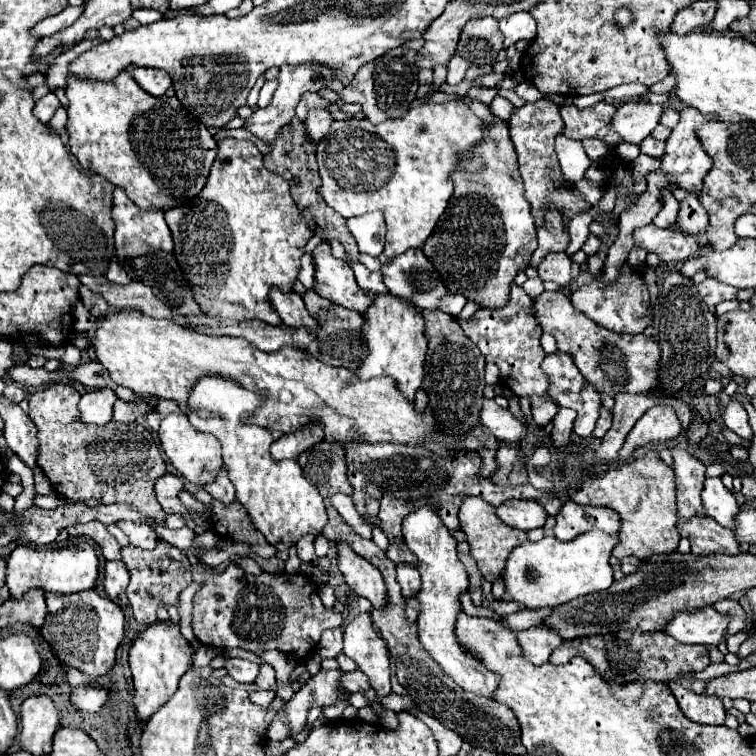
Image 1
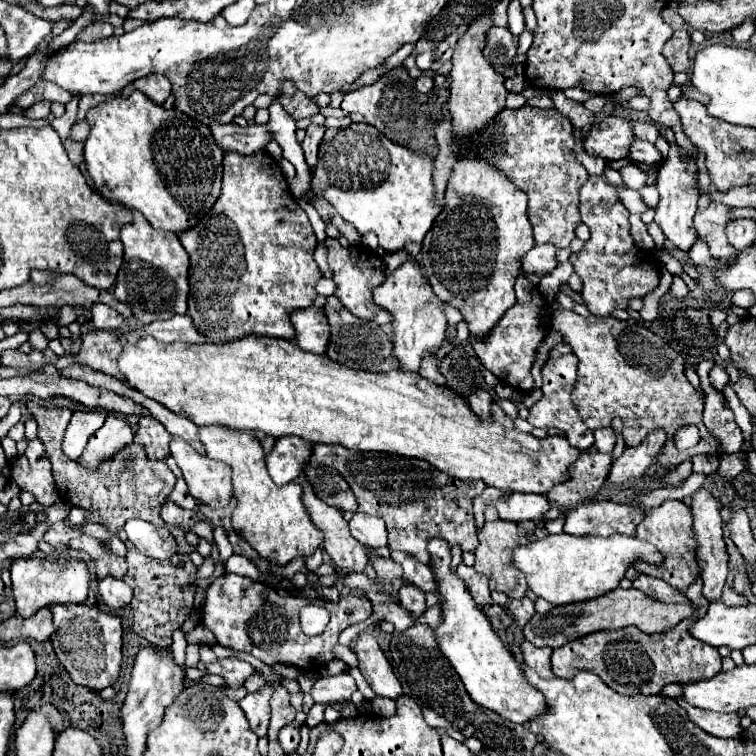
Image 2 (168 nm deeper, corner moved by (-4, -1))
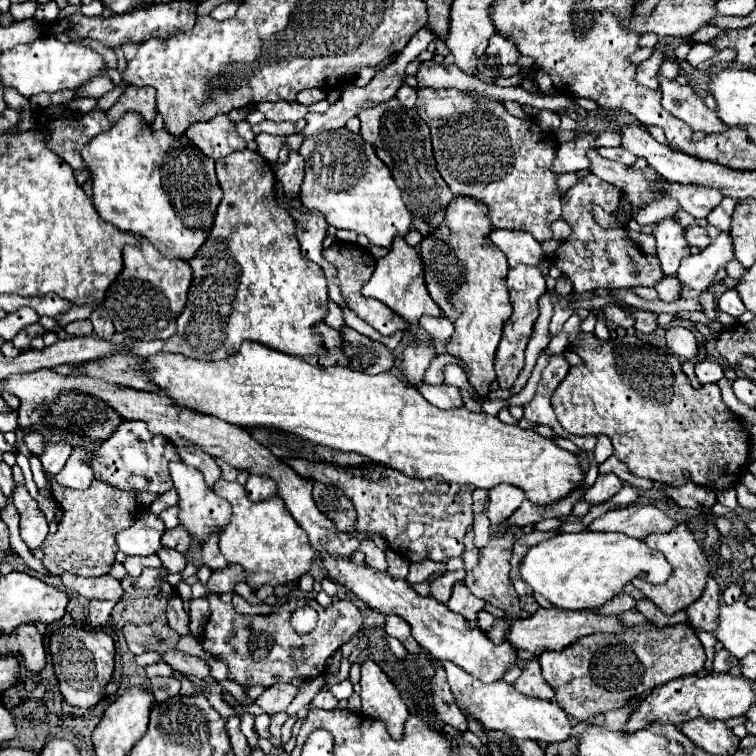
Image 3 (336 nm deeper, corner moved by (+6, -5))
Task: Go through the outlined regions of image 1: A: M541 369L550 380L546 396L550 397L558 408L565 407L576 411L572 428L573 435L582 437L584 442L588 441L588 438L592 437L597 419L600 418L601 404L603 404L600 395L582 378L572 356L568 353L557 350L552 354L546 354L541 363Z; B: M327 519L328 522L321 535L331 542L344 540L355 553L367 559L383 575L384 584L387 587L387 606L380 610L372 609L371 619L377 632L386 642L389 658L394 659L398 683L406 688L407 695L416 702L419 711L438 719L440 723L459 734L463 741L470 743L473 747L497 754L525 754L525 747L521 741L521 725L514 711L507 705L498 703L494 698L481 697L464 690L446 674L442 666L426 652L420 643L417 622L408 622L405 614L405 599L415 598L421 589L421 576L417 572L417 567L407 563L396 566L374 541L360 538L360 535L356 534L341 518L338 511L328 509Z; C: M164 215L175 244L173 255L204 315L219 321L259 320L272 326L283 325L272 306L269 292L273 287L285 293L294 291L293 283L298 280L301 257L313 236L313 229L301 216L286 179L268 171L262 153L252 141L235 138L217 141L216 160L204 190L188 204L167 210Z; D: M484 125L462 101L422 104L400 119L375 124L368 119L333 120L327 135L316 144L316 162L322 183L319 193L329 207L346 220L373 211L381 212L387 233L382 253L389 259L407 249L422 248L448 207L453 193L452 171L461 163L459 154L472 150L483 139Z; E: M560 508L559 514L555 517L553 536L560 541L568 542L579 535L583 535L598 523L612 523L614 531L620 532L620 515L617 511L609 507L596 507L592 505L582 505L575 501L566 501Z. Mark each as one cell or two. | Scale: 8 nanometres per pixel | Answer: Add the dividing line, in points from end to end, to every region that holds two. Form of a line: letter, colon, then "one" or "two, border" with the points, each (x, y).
A: one
B: two, border (396, 566), (395, 579), (399, 584), (400, 593), (405, 598)
C: one
D: one
E: one

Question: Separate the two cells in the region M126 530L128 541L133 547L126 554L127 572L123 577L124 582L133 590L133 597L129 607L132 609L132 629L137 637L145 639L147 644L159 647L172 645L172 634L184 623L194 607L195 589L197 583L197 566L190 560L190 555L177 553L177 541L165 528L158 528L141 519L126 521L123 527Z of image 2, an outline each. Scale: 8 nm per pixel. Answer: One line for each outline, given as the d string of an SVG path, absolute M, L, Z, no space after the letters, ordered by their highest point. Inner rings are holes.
M141 519L126 521L123 528L133 547L148 557L164 560L177 553L177 541L165 528L158 528Z
M136 547L127 552L127 572L123 579L133 590L129 604L132 609L132 629L140 640L144 638L149 645L170 646L173 643L173 632L187 620L193 610L197 566L190 560L190 555L186 554L176 553L168 559L158 560L144 555Z

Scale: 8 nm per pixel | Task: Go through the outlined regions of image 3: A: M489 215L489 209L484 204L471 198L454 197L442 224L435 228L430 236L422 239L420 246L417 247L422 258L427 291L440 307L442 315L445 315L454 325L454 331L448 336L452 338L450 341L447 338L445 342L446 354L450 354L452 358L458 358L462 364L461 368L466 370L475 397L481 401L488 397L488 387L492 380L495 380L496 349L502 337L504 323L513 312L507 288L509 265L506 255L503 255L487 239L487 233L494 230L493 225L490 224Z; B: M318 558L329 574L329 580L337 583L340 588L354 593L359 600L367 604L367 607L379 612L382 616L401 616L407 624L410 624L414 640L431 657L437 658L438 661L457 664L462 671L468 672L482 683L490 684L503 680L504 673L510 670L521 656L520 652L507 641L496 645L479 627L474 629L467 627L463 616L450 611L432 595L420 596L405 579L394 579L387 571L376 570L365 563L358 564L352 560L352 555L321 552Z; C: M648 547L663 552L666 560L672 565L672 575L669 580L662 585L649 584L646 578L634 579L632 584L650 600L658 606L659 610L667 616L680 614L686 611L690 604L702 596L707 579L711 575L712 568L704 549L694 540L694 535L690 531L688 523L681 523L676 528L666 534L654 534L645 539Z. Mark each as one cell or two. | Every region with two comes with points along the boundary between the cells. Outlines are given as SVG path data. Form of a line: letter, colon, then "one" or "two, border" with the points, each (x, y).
A: one
B: one
C: one

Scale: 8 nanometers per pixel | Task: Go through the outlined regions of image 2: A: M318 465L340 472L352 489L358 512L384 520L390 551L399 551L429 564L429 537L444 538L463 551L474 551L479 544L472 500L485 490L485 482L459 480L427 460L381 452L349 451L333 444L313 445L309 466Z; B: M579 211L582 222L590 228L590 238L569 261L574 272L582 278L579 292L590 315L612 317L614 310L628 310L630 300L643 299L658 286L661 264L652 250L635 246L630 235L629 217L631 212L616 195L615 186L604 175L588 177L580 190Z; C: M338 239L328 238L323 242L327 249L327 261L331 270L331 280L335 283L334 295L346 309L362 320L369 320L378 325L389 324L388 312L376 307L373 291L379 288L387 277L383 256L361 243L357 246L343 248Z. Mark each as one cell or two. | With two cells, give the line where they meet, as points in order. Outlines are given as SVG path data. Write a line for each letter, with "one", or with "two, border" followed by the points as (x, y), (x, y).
A: one
B: one
C: one

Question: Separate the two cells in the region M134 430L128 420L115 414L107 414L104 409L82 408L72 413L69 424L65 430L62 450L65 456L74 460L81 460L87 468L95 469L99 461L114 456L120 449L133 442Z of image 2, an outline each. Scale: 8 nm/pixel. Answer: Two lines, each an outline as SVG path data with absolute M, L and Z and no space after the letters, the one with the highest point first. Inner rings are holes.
M87 407L72 413L62 444L65 456L80 459L88 440L104 425L107 415L104 409Z
M109 414L104 425L88 440L79 460L85 467L95 469L99 461L114 456L120 449L133 442L134 434L128 420L115 414Z

